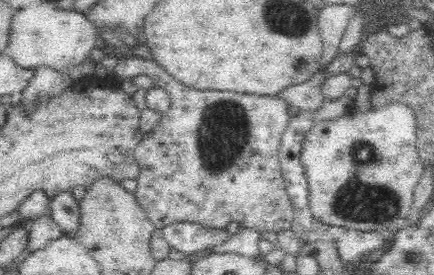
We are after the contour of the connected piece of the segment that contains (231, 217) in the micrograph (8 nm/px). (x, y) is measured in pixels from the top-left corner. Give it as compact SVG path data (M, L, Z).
M120 57L114 69L115 78L131 79L138 74L151 77L155 87L170 95L171 102L161 122L139 141L133 154L138 164L135 199L156 228L187 221L225 229L230 222L242 222L247 228L271 237L279 230L291 229L296 211L287 195L279 158L279 146L290 120L289 102L277 96L195 90L179 84L153 59Z

